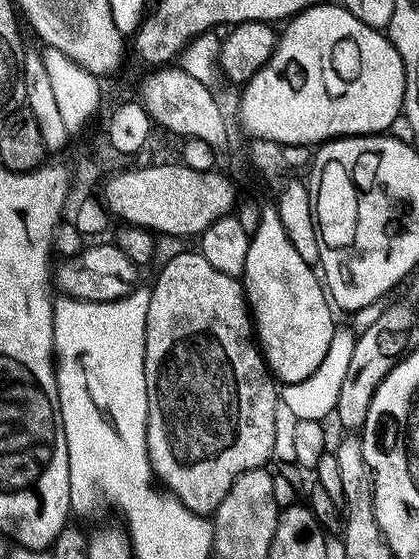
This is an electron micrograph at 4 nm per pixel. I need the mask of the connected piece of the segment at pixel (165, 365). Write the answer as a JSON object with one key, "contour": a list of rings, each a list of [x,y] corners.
{"contour":[[[199,251],[194,253],[176,252],[171,261],[159,273],[155,285],[151,289],[149,303],[149,319],[145,331],[145,375],[147,376],[147,390],[149,391],[149,423],[147,424],[147,446],[151,466],[155,468],[156,478],[161,482],[171,496],[178,499],[191,513],[200,515],[214,515],[218,513],[221,503],[229,495],[231,488],[245,475],[254,469],[262,469],[275,455],[275,440],[277,439],[277,411],[281,407],[281,393],[277,381],[264,358],[264,350],[257,344],[256,326],[253,324],[252,311],[248,306],[244,282],[237,277],[225,275],[217,271],[208,259]]]}

